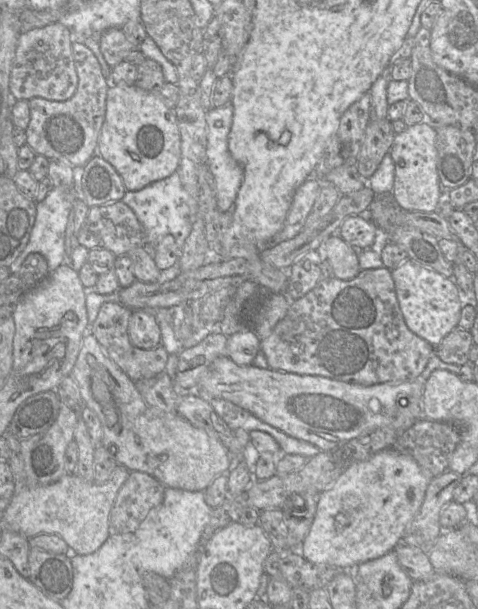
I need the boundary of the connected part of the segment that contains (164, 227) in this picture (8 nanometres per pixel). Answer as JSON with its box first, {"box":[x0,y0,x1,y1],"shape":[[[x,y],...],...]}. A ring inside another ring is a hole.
{"box":[121,171,192,255],"shape":[[[177,171],[169,177],[147,185],[141,190],[126,191],[121,201],[132,209],[143,226],[147,236],[147,243],[143,248],[147,252],[151,252],[153,255],[155,245],[168,234],[174,237],[176,243],[181,243],[179,247],[183,248],[186,239],[190,235],[192,223],[188,194],[182,187],[180,175]]]}

